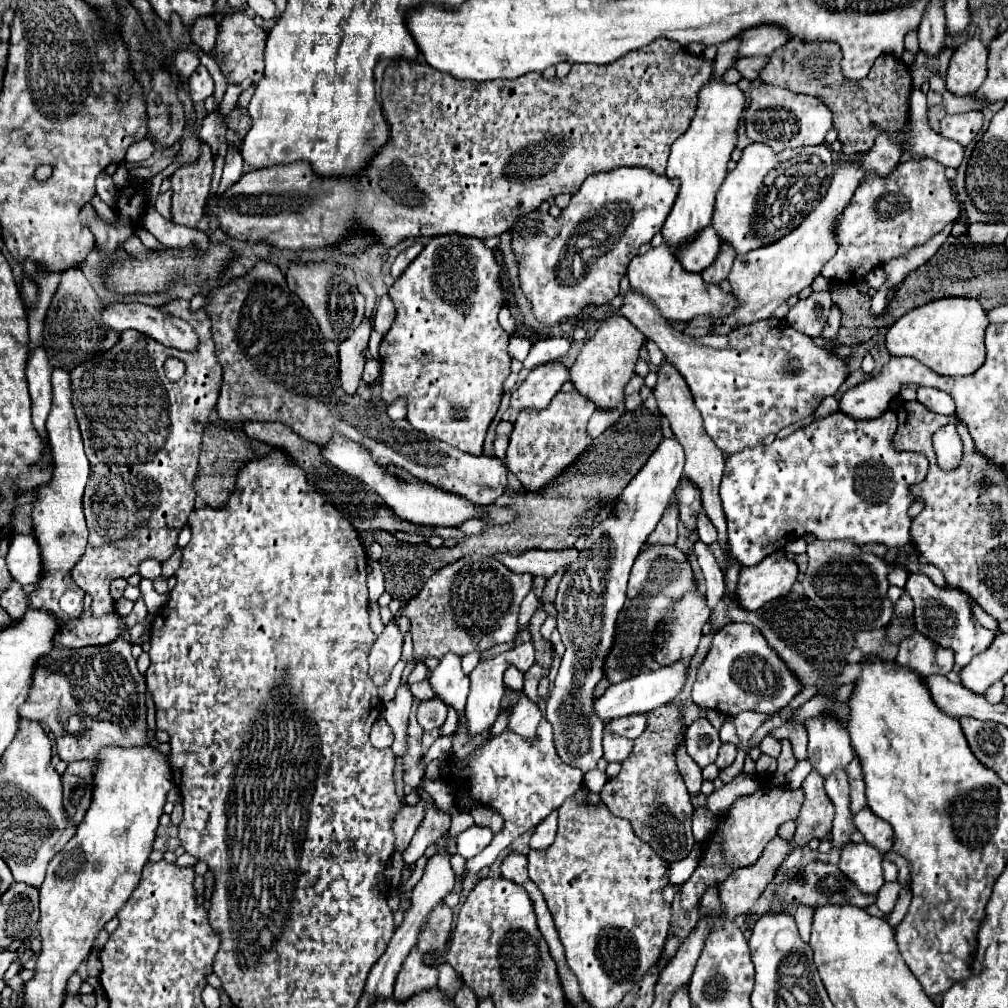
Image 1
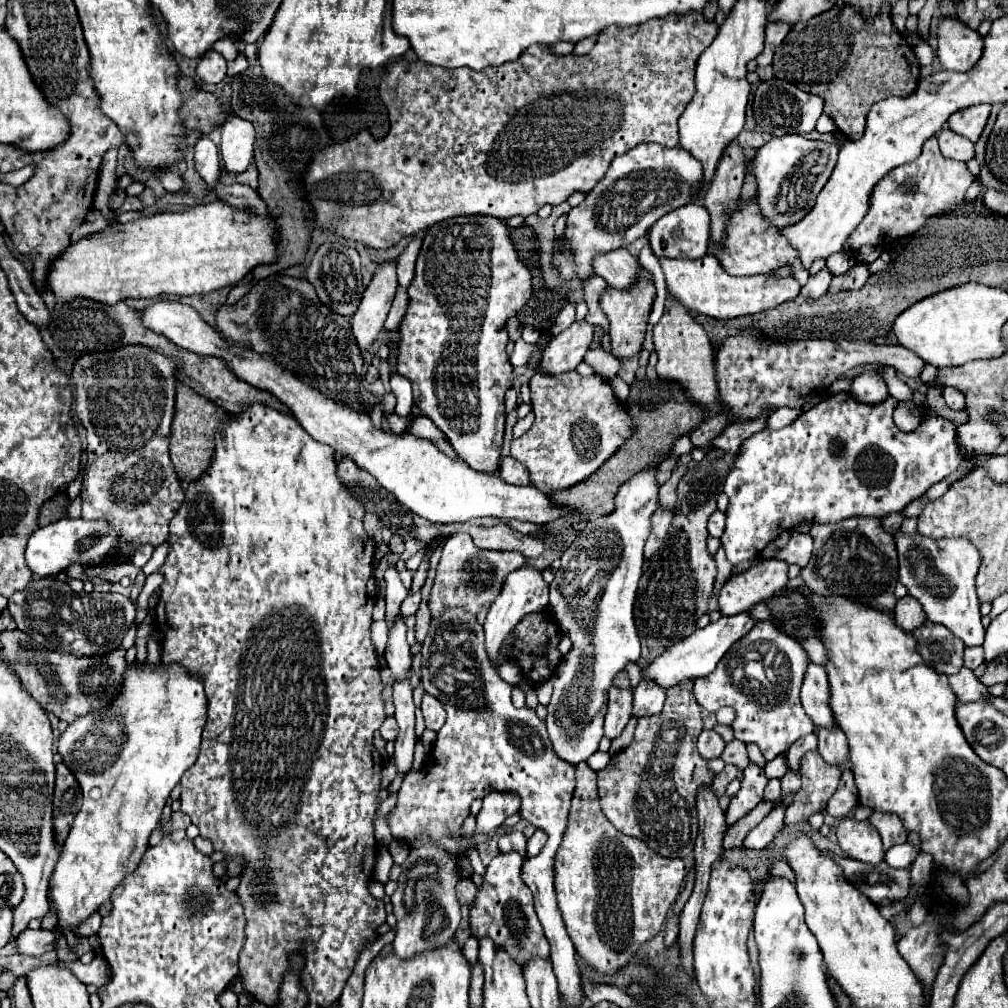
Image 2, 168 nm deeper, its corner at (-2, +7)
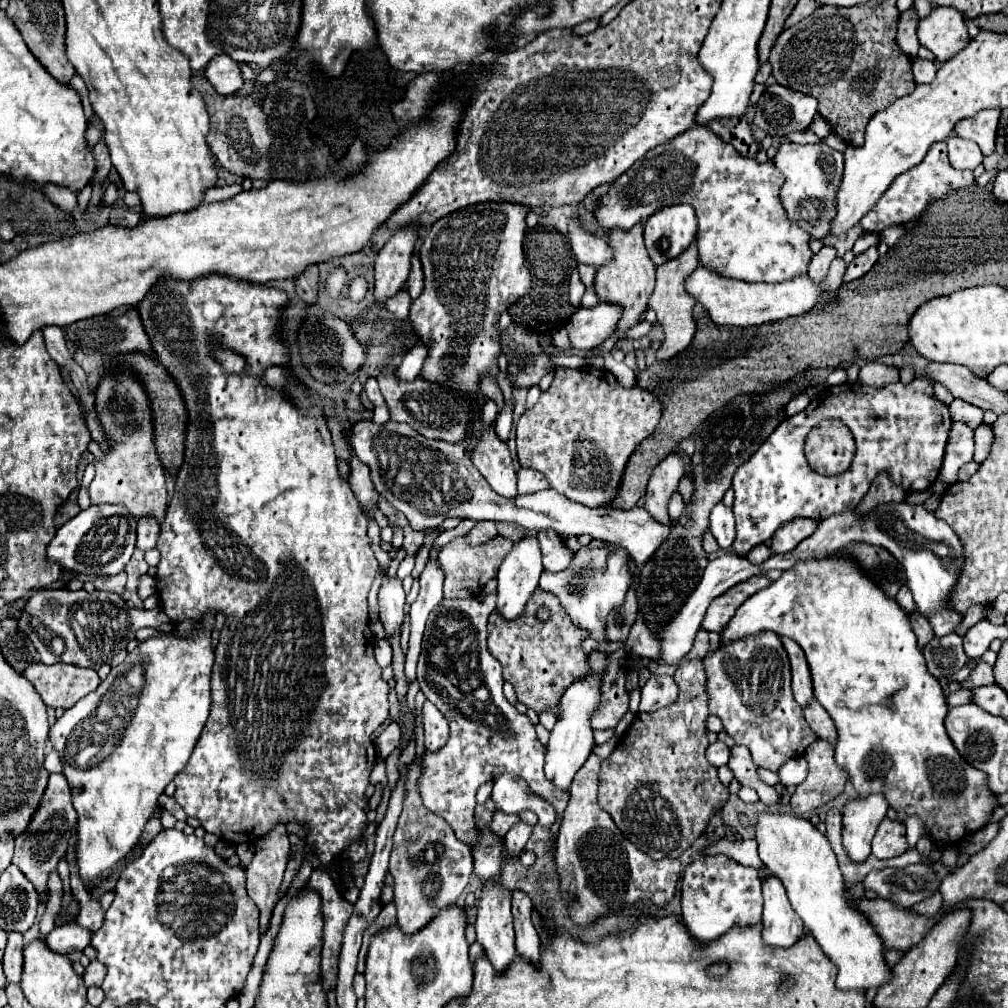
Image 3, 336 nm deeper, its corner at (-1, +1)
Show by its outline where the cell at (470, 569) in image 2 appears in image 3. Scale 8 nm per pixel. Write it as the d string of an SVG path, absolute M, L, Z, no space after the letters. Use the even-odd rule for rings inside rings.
M503 535L495 537L495 541L487 541L487 545L467 545L463 537L449 541L439 551L439 563L445 571L445 597L477 597L483 591L485 583L497 573L503 557L511 551L511 545L513 543Z

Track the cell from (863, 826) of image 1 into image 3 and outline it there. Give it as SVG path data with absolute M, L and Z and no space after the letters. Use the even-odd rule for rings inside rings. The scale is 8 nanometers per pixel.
M885 819L871 841L871 853L879 859L889 859L903 855L905 851L907 851L907 839L903 823Z

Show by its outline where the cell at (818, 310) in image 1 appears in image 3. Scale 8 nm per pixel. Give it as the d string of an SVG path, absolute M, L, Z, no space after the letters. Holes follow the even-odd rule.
M825 245L819 253L815 253L811 257L811 261L809 261L809 275L811 275L811 279L821 281L827 275L827 271L829 271L831 259L835 259L835 249L829 247L829 245Z

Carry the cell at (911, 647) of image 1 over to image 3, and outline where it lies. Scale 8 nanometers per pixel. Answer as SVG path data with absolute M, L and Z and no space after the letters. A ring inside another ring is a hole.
M949 633L945 637L935 637L923 649L927 669L933 677L943 679L951 673L957 673L967 663L967 655L965 655L961 643L963 643L963 639L959 635Z

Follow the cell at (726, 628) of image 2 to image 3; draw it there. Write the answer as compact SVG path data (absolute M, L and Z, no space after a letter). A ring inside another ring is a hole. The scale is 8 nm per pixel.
M835 553L799 561L795 569L783 571L771 587L761 589L737 609L731 623L721 633L721 645L761 631L787 635L805 651L815 699L827 709L837 727L835 761L843 765L859 797L883 793L895 811L919 815L935 841L959 843L963 837L985 827L997 805L995 795L987 787L987 775L963 761L947 737L943 725L947 715L943 687L925 667L925 657L917 647L907 611L903 611L893 597L887 597L883 589L871 585L871 581L859 573L859 565L839 561ZM947 789L959 793L947 795Z

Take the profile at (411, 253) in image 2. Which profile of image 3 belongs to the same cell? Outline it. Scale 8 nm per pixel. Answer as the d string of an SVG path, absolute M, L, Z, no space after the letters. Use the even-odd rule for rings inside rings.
M417 255L411 261L411 273L409 273L409 279L407 279L407 291L409 291L411 299L417 299L421 295L421 291L423 291L423 269L421 269L421 261L419 261Z

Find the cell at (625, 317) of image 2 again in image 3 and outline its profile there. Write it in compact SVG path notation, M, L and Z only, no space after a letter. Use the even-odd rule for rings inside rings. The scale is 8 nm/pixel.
M643 225L631 229L609 229L609 243L613 249L611 265L601 265L595 273L595 291L601 301L623 305L623 317L617 329L625 331L639 323L641 313L647 309L647 299L655 289L655 263L651 261L643 243Z

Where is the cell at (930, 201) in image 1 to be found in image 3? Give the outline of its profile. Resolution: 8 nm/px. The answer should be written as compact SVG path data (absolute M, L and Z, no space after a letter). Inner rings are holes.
M935 143L931 145L929 153L925 155L925 159L915 165L913 169L909 169L907 173L903 173L899 179L893 181L891 189L887 189L887 193L879 199L879 203L875 203L875 209L871 209L871 213L867 213L867 217L863 217L861 221L861 229L867 233L881 233L891 225L899 225L899 223L907 223L911 219L915 219L933 199L939 199L943 195L947 195L949 191L961 189L961 187L969 187L973 185L973 173L971 171L959 171L953 169L949 159L947 159L947 145Z

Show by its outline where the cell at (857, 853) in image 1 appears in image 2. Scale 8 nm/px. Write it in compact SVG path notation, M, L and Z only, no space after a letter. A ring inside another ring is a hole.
M844 819L836 829L836 837L846 857L870 865L884 861L882 839L878 831L872 829L868 823L856 823L852 819Z

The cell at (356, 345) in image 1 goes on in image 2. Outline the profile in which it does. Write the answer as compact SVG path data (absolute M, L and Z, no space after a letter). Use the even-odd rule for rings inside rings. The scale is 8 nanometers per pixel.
M396 263L380 265L380 269L374 273L370 285L364 291L358 311L352 317L352 333L362 353L370 349L370 345L382 331L396 287Z

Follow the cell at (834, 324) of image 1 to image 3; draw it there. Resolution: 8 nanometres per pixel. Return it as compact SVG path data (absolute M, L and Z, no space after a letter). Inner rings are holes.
M871 245L865 253L857 255L851 265L847 267L845 271L845 281L853 281L853 279L859 279L861 275L865 275L873 265L875 261L879 259L879 251L877 251L877 245Z

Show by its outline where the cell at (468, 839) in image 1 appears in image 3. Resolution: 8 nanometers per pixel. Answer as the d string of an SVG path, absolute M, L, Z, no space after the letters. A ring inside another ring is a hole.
M505 773L503 777L495 779L495 787L493 787L493 795L491 799L495 801L497 809L505 811L505 813L519 813L521 809L531 809L537 813L541 825L551 827L555 823L555 809L551 809L551 805L547 805L547 801L535 797L535 793L531 793L529 785L515 777L513 773Z

